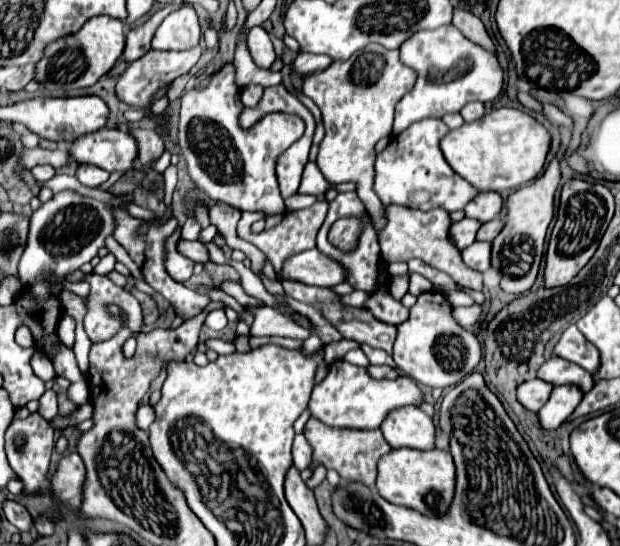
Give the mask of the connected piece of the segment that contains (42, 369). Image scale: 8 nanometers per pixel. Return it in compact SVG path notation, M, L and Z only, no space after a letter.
M40 352L32 356L32 370L34 370L34 374L36 374L38 378L42 378L44 382L56 378L56 372L54 372L54 368L52 368L52 362L50 362L46 356L42 356Z

